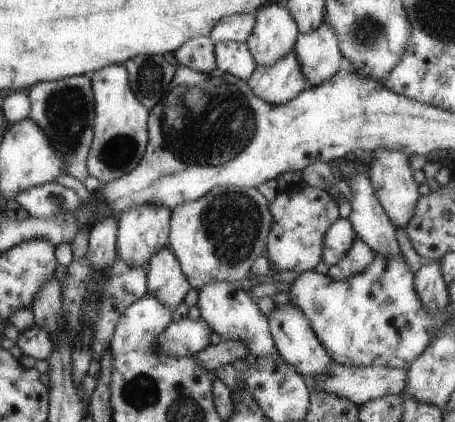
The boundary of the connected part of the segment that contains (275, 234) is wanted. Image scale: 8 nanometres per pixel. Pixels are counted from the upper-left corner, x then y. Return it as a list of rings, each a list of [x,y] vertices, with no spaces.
[[[303,186],[298,192],[278,190],[273,202],[268,205],[271,216],[266,249],[271,262],[271,270],[289,271],[302,274],[311,271],[321,259],[321,240],[329,226],[338,220],[336,200],[325,190],[313,186]]]

